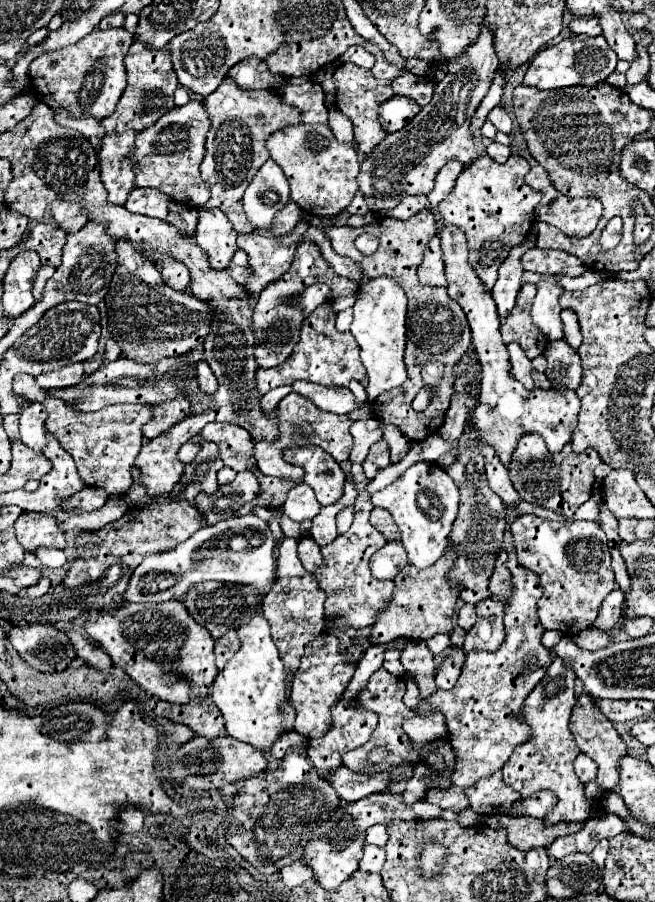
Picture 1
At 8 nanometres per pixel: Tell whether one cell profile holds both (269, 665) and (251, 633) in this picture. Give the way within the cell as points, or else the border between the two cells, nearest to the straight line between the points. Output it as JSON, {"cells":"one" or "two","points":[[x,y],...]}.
{"cells":"one","points":[[256,652]]}

